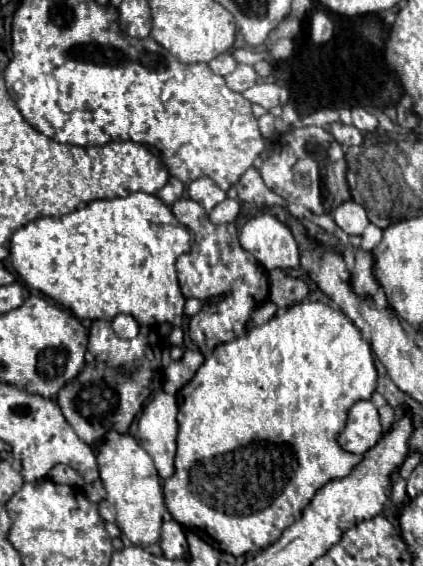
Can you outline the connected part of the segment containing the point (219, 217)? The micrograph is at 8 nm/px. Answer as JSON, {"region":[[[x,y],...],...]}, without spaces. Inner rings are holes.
{"region":[[[227,198],[225,202],[217,204],[217,206],[209,212],[209,220],[211,220],[213,224],[233,224],[233,222],[237,220],[239,212],[241,212],[239,202]]]}

